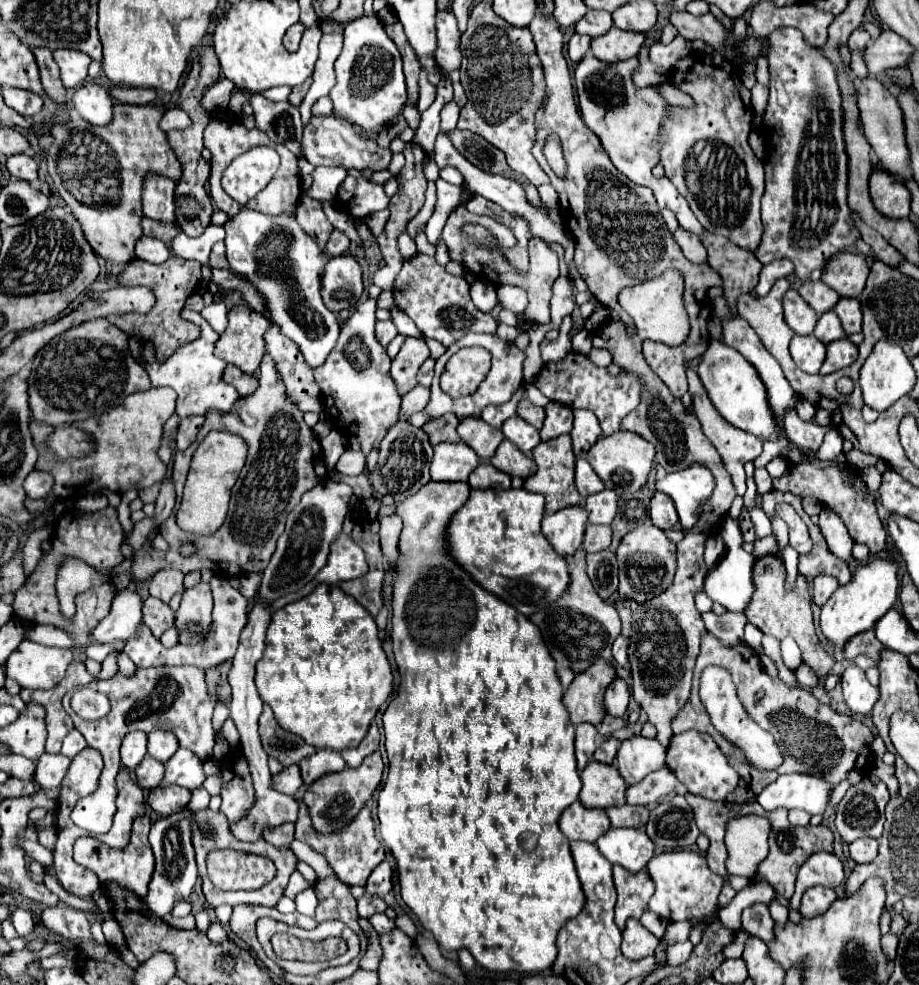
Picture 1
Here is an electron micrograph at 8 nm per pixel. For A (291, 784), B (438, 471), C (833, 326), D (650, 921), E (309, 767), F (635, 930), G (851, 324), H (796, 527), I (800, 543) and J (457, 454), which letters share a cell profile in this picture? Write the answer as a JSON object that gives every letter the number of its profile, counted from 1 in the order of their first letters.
{"A":1,"B":2,"C":3,"D":4,"E":5,"F":6,"G":7,"H":8,"I":8,"J":2}

